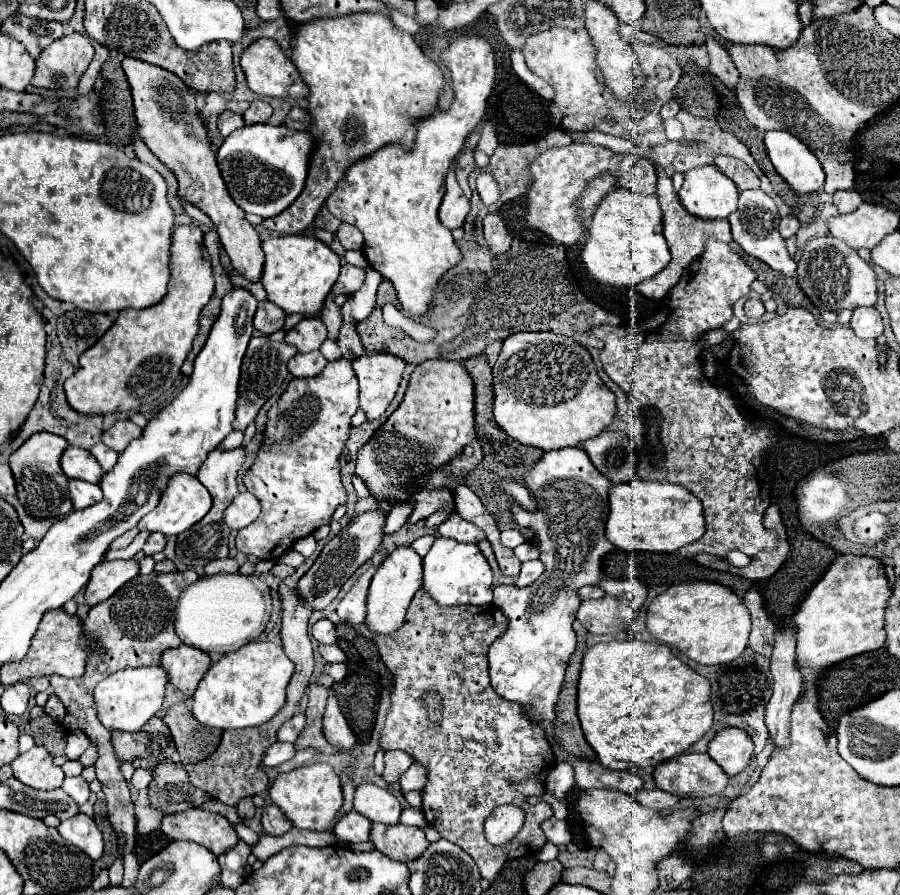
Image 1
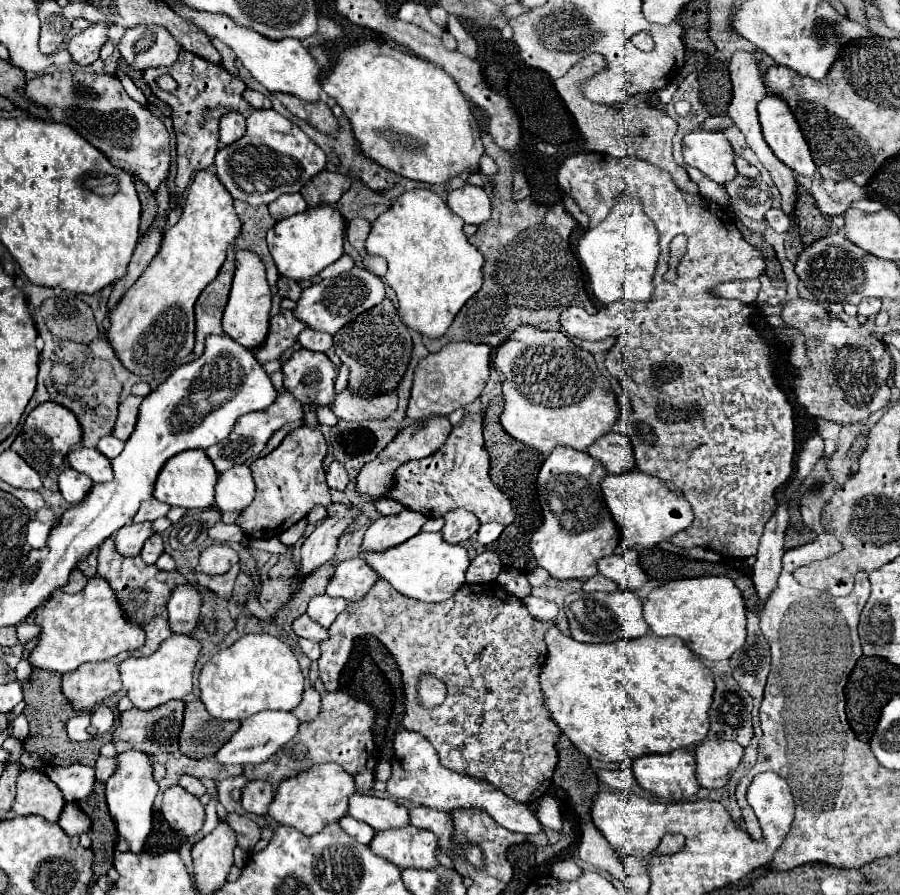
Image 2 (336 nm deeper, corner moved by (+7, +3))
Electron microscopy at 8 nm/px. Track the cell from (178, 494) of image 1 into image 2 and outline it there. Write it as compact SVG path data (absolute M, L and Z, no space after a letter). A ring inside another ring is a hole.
M192 449L188 453L178 453L164 465L160 471L160 477L156 479L154 497L162 503L168 503L170 507L184 507L184 509L208 509L214 505L214 485L218 481L218 475L214 471L212 461L208 461L206 453L200 449Z

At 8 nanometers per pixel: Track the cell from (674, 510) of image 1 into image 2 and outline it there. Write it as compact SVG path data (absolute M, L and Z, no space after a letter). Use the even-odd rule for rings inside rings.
M628 471L622 475L606 475L602 481L602 493L616 525L622 531L624 547L652 549L658 543L676 535L678 531L686 529L694 519L694 511L680 491L672 491L666 487L662 479L644 475L640 471Z

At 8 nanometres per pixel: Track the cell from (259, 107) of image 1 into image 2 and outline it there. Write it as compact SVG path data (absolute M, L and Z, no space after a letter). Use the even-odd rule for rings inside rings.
M246 89L244 91L244 99L250 103L252 109L270 109L270 99L258 91L252 91L252 89Z

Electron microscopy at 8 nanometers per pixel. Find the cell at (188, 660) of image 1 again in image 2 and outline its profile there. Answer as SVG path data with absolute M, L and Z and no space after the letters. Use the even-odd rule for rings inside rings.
M184 585L184 589L176 589L168 601L168 623L172 633L180 635L194 635L194 629L198 625L202 597L192 585Z

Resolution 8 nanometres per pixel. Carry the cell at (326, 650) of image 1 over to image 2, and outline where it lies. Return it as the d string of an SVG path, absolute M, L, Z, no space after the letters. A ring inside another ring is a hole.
M308 615L298 617L292 627L294 627L294 633L296 633L298 637L304 637L304 639L310 639L310 641L316 641L316 643L328 639L328 631L326 631L322 625L314 623Z

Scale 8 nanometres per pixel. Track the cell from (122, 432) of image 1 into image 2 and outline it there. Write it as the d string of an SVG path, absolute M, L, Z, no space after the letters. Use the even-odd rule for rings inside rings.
M130 395L126 401L120 403L118 419L116 419L116 425L114 425L114 431L112 431L112 435L118 437L120 441L126 441L130 437L130 433L134 431L136 413L138 413L140 403L142 403L142 399L134 397L134 395Z

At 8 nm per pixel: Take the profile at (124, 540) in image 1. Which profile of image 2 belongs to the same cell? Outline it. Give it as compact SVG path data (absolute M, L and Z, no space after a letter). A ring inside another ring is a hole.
M156 499L144 501L144 505L140 505L140 509L138 509L138 513L136 513L136 517L132 521L134 523L142 523L142 521L150 521L152 523L152 521L156 521L160 517L166 517L168 511L170 511L170 507L160 503L160 501L156 501Z

